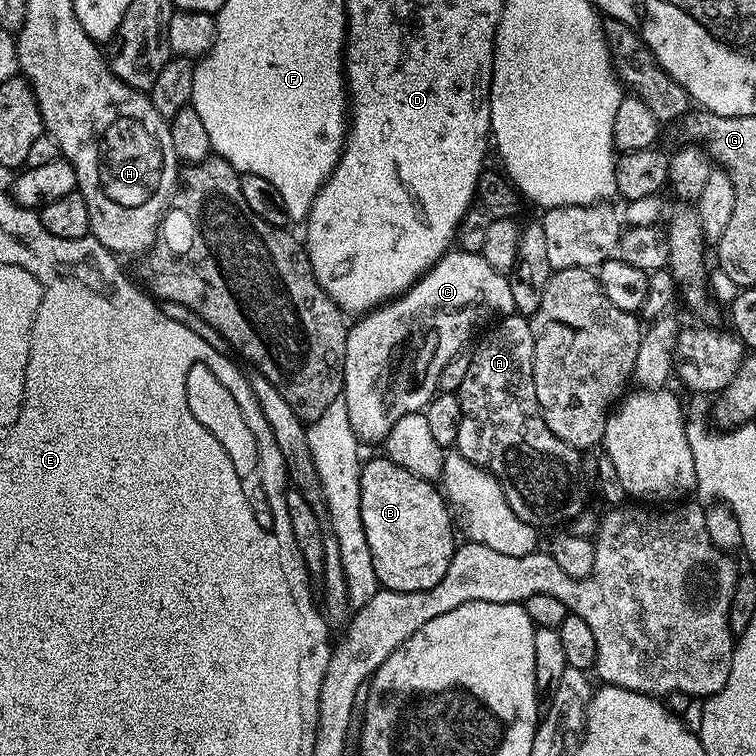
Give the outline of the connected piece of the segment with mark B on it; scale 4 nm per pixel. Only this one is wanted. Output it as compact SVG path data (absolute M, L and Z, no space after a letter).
M384 458L373 464L365 463L362 476L362 526L366 530L366 542L370 542L381 588L417 592L430 590L430 586L442 582L442 574L446 574L450 558L456 553L458 539L452 533L453 513L441 489L433 481L418 478Z

